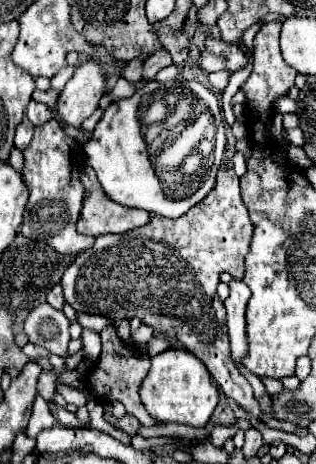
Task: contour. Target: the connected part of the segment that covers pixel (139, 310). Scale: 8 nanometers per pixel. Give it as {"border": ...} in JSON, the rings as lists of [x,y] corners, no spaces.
{"border":[[[221,167],[217,173],[215,189],[193,209],[189,209],[183,217],[167,219],[159,215],[151,215],[149,225],[133,229],[123,235],[99,235],[95,245],[75,257],[75,261],[65,269],[61,285],[65,293],[65,301],[81,313],[99,313],[113,321],[123,321],[129,317],[137,317],[141,323],[149,325],[155,333],[167,335],[183,343],[197,359],[205,363],[209,373],[213,375],[219,389],[235,403],[255,417],[261,417],[259,405],[253,397],[253,389],[249,381],[237,371],[235,363],[229,355],[229,337],[225,323],[225,305],[217,295],[219,275],[230,273],[234,279],[242,280],[245,274],[245,255],[249,253],[249,243],[253,237],[253,223],[249,219],[249,211],[239,193],[239,177],[233,169]]]}

